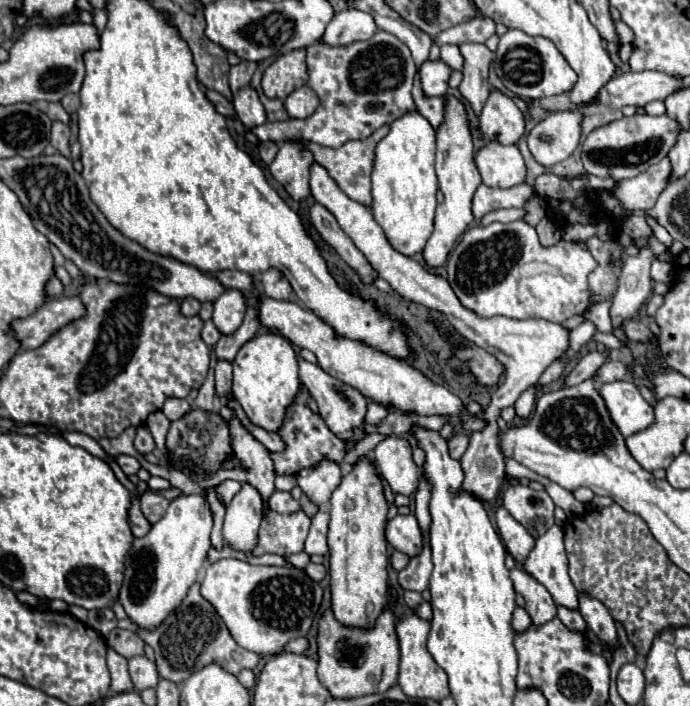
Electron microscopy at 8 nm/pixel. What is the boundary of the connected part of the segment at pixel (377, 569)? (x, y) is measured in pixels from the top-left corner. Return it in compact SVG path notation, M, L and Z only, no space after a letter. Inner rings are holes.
M368 456L358 458L352 470L342 476L340 486L334 490L330 500L330 530L328 530L328 546L330 546L330 588L332 588L332 610L334 616L346 626L372 626L382 610L386 610L388 598L388 552L386 552L386 538L384 538L384 524L388 514L388 502L384 498L384 486L376 472L374 462ZM351 500L352 508L348 510L346 504Z

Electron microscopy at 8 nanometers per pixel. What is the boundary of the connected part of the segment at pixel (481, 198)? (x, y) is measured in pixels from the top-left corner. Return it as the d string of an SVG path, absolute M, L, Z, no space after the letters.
M480 184L472 198L472 214L476 220L480 220L484 214L500 208L522 208L526 200L534 194L534 188L528 184L516 184L512 188L488 188L486 184Z

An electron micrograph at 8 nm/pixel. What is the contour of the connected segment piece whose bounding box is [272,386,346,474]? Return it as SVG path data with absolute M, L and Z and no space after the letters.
M300 386L296 400L288 406L278 436L284 440L284 452L272 452L272 460L276 460L276 474L298 474L302 468L310 468L324 458L340 464L346 454L344 442L324 424L320 414L308 408L308 390L304 386Z

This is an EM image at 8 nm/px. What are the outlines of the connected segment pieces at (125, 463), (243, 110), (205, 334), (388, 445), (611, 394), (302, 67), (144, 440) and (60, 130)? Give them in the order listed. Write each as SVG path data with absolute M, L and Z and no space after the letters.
M118 456L116 462L118 462L118 466L122 468L122 472L126 476L134 476L140 470L140 462L136 458L132 458L132 456Z
M252 86L240 88L234 96L234 110L238 114L238 118L242 120L242 124L246 128L256 128L260 124L266 122L266 112L264 106L256 94L256 90Z
M206 320L206 322L204 322L204 330L202 330L202 340L204 340L208 346L214 346L220 336L222 336L222 334L220 334L220 330L214 326L214 322L212 322L212 320Z
M386 436L374 450L378 472L390 484L392 492L410 496L420 482L420 468L412 460L412 448L406 438Z
M608 382L598 388L606 402L612 422L624 436L640 432L654 424L652 406L642 398L640 390L632 382Z
M300 48L280 56L266 68L262 78L262 90L268 98L284 100L290 92L294 92L306 82L308 82L306 56L304 48Z
M138 426L136 428L136 436L134 436L134 448L140 452L140 454L148 454L148 452L154 452L156 444L154 444L154 438L150 434L150 430L146 426Z
M54 122L54 124L52 124L52 140L50 140L50 144L52 144L62 156L66 156L66 158L70 158L68 138L70 138L70 128L68 128L68 124Z

